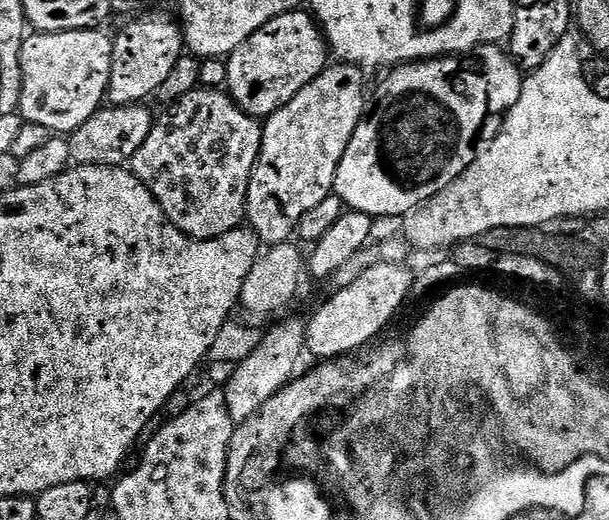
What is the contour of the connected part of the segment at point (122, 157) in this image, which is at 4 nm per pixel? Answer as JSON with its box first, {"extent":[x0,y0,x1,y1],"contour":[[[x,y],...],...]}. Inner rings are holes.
{"extent":[65,104,153,168],"contour":[[[132,104],[130,106],[108,105],[107,110],[96,109],[85,124],[81,124],[71,131],[65,142],[66,156],[75,166],[101,166],[104,168],[122,167],[130,158],[135,155],[135,149],[149,136],[153,125],[153,114],[146,110],[146,105]]]}

